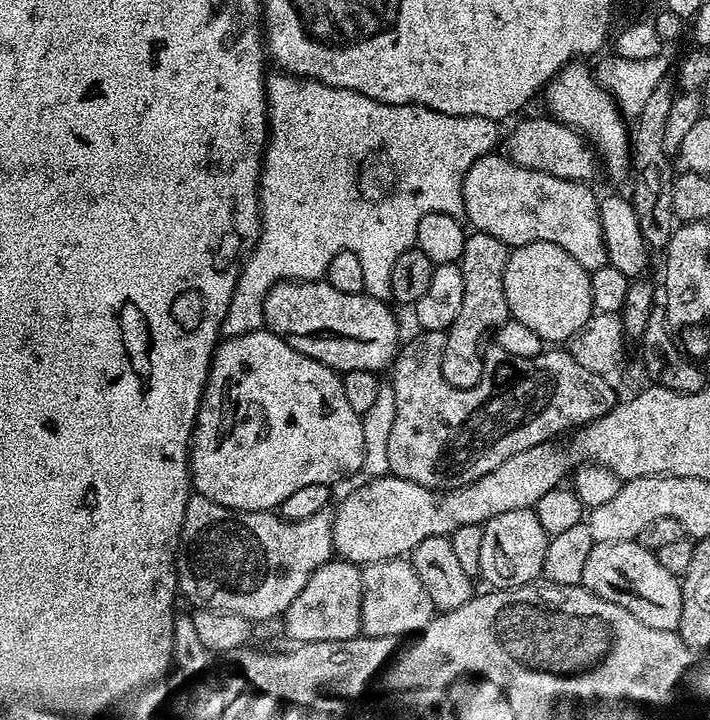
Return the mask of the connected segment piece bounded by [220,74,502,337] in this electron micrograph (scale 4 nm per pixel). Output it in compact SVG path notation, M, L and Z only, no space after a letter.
M291 74L269 75L266 80L268 93L268 127L270 129L264 150L264 158L260 165L260 237L256 245L247 253L240 269L240 277L234 286L234 294L230 298L230 310L226 310L226 318L220 323L220 331L225 337L241 336L247 332L259 332L265 327L264 299L268 291L282 280L322 280L325 279L330 258L342 250L350 250L358 254L362 262L362 274L366 274L365 289L387 289L390 282L390 270L394 270L394 262L398 254L407 248L413 247L418 234L418 222L431 212L450 214L451 216L464 216L464 199L462 186L464 175L478 158L489 155L492 148L501 143L502 128L497 121L477 116L451 116L442 114L438 110L423 108L421 104L383 104L374 98L366 98L366 94L358 94L354 90L326 86L317 80L306 80L302 76Z

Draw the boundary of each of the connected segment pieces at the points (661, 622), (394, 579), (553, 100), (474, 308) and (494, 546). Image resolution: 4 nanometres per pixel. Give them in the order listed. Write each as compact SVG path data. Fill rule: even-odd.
M636 539L593 543L580 579L580 584L598 598L606 598L606 602L614 602L622 606L622 610L630 610L638 622L646 622L646 626L654 630L667 632L676 632L678 622L682 622L680 582L681 577L664 569L656 554L641 546Z
M397 558L363 565L362 586L360 630L365 636L407 638L421 632L437 615L434 602L430 602L430 594L426 594L418 574L414 574L411 559Z
M573 62L566 65L562 71L548 83L547 88L542 93L542 100L548 103L547 111L551 113L555 119L560 120L564 124L568 124L575 128L577 132L584 135L584 139L588 141L596 150L596 155L608 167L608 172L612 176L620 176L629 171L630 168L630 128L626 123L626 117L620 111L620 105L613 100L612 95L601 86L596 80L593 69L587 68L587 63Z
M473 231L464 237L462 258L458 263L466 291L462 297L462 310L458 310L458 318L454 318L446 333L446 346L442 354L442 378L446 378L450 386L478 386L484 365L482 349L496 329L502 327L510 318L504 293L504 271L509 251L509 245L485 232Z
M531 508L522 510L506 510L506 514L498 514L498 518L490 518L482 525L482 551L480 551L478 562L480 563L481 581L485 580L485 585L493 589L517 588L523 584L530 584L541 579L546 562L546 546L549 536L546 530L542 530L542 522L538 522L538 514Z

